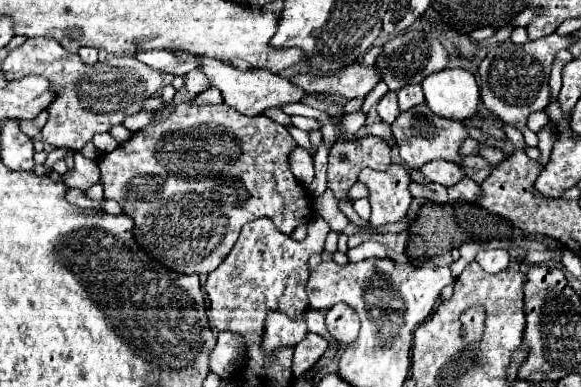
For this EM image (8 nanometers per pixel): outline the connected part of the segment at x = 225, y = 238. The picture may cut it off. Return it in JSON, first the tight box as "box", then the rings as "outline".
{"box":[98,71,314,275],"outline":[[[190,71],[190,73],[186,75],[186,85],[184,85],[184,89],[178,91],[176,97],[174,97],[174,101],[172,101],[172,103],[174,103],[174,113],[172,113],[166,121],[156,123],[156,125],[148,125],[148,127],[136,131],[134,137],[132,137],[130,141],[126,141],[124,145],[116,147],[116,149],[110,151],[110,153],[100,155],[100,159],[98,159],[100,181],[104,183],[104,197],[106,197],[106,199],[116,199],[116,201],[122,205],[124,215],[128,215],[128,217],[134,219],[134,223],[136,223],[136,225],[134,225],[134,237],[136,237],[136,241],[138,241],[146,251],[150,251],[152,257],[156,257],[156,259],[158,259],[160,263],[164,263],[168,269],[178,271],[178,273],[198,273],[198,275],[200,275],[200,273],[206,273],[206,275],[212,273],[212,271],[224,261],[224,257],[230,253],[230,249],[234,247],[234,243],[236,243],[236,239],[238,239],[238,235],[240,235],[240,229],[242,229],[246,223],[250,223],[250,221],[254,221],[254,219],[258,219],[258,217],[268,217],[268,219],[272,219],[274,225],[278,227],[278,231],[290,235],[298,225],[308,223],[308,221],[312,219],[312,215],[314,215],[310,195],[302,189],[300,183],[296,183],[296,179],[294,179],[294,175],[292,175],[292,171],[290,171],[290,167],[288,167],[288,153],[296,147],[296,141],[290,137],[290,133],[286,131],[286,127],[280,125],[280,123],[276,123],[276,121],[272,121],[272,119],[268,119],[268,117],[264,117],[264,115],[262,115],[262,117],[246,117],[246,115],[238,113],[236,109],[232,109],[232,107],[228,107],[228,105],[224,105],[224,103],[222,103],[222,105],[206,105],[206,107],[196,107],[196,105],[192,105],[190,101],[192,101],[198,93],[206,91],[208,87],[210,87],[210,85],[208,85],[204,73]]]}

